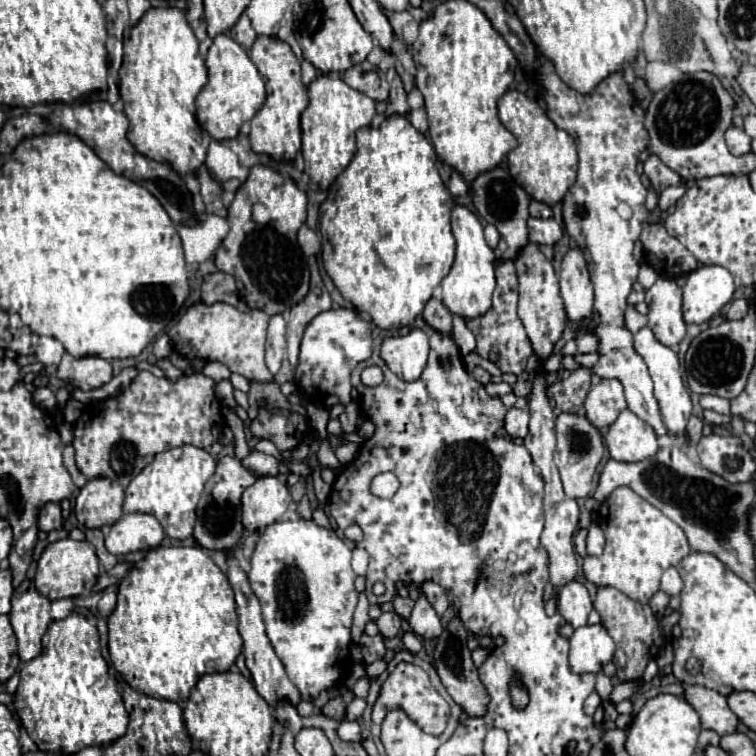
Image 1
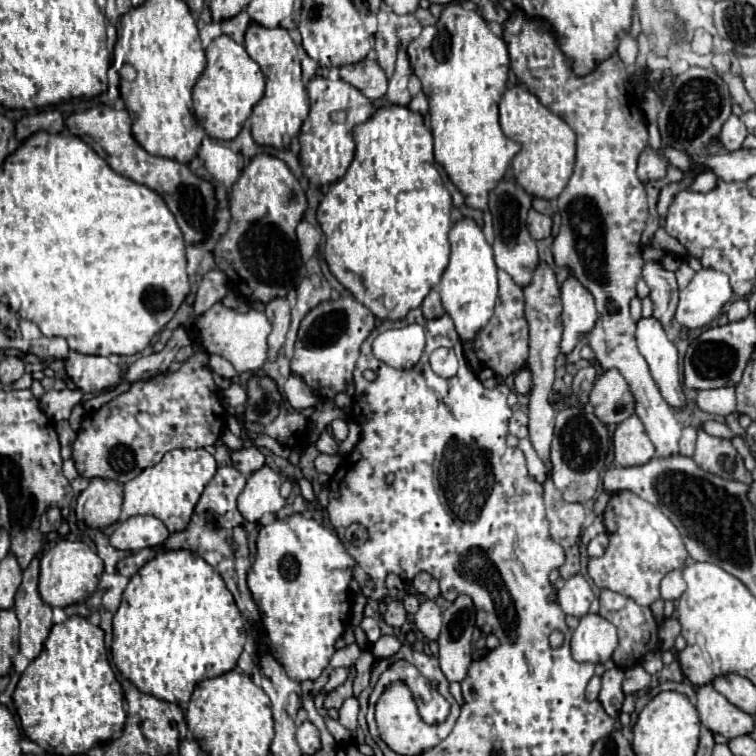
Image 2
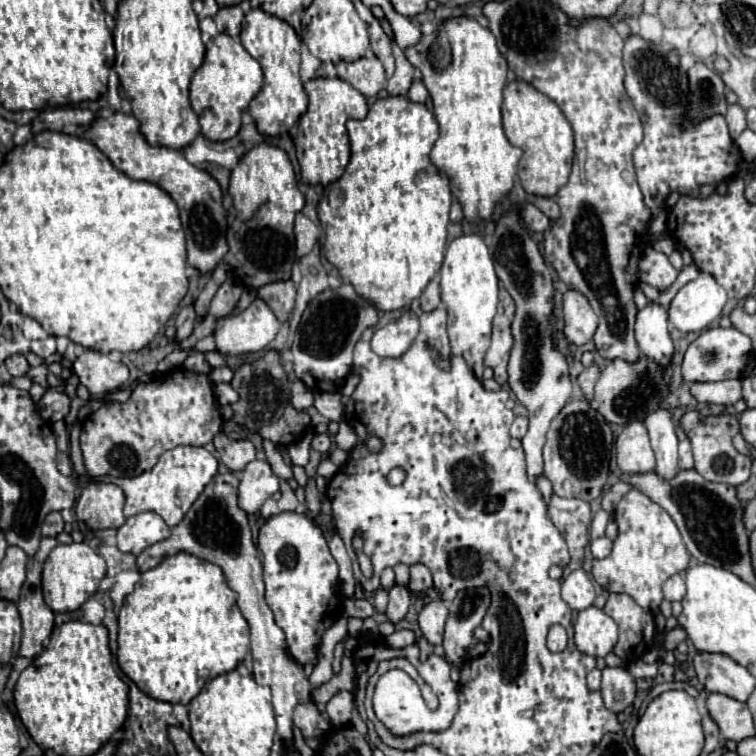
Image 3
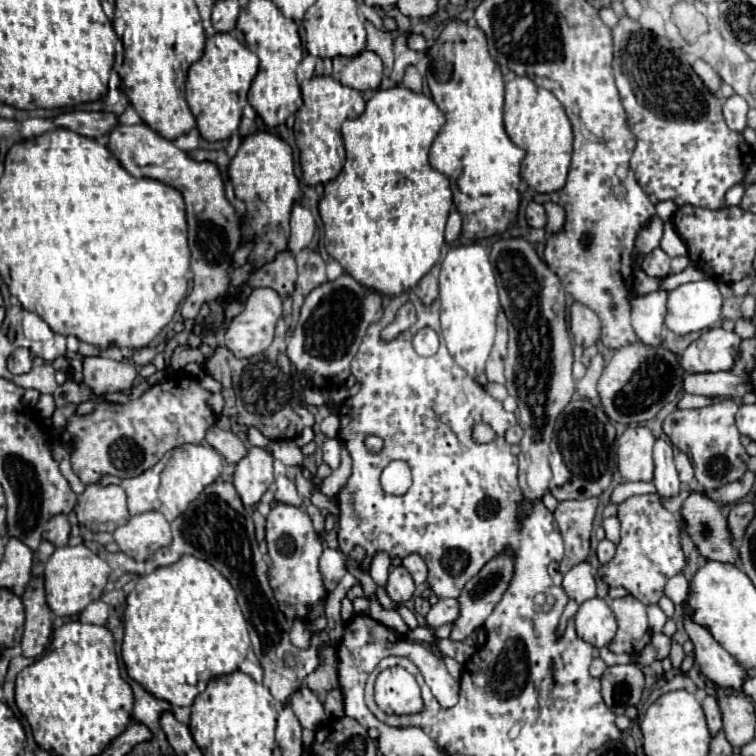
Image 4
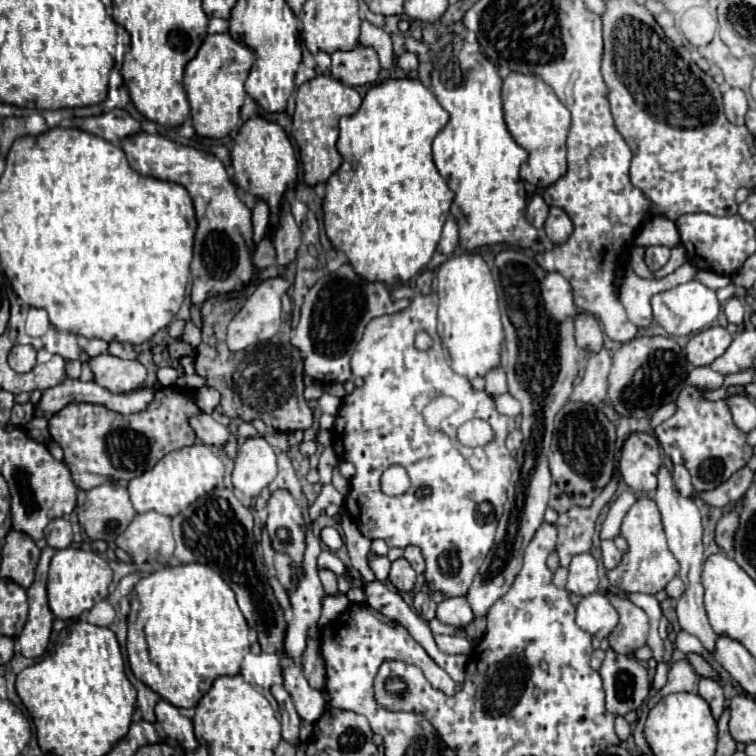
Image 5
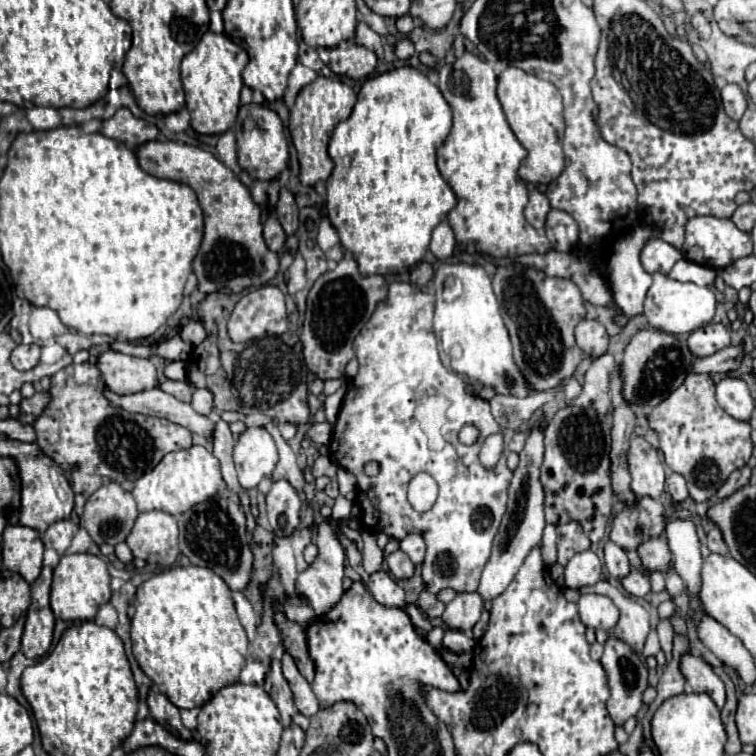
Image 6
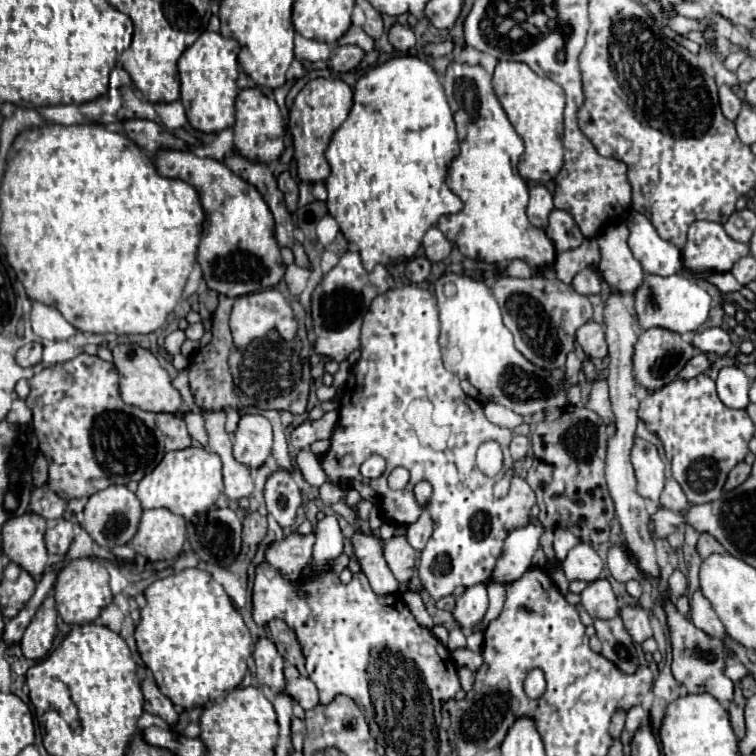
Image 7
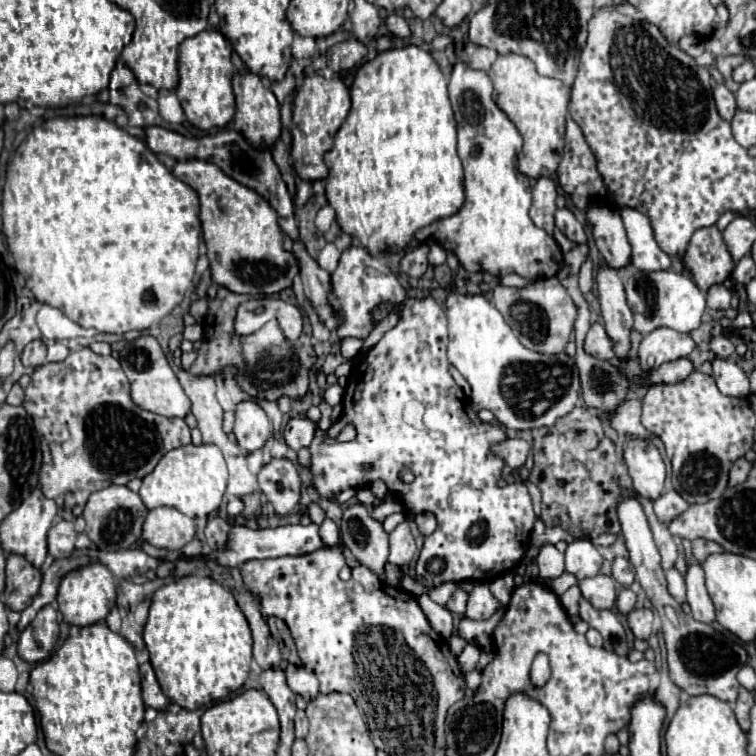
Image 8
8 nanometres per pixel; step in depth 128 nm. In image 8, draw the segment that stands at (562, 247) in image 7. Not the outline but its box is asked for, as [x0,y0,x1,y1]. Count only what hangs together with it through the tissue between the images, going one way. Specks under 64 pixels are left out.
[556,208,586,244]

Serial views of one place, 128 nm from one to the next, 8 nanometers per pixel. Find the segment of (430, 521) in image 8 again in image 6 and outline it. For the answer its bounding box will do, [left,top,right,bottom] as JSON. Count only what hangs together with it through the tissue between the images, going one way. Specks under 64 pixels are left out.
[400,534,426,564]

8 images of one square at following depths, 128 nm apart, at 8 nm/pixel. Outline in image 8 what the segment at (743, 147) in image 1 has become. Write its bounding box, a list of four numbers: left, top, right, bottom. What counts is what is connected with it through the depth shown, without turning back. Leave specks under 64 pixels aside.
[714,84,738,120]

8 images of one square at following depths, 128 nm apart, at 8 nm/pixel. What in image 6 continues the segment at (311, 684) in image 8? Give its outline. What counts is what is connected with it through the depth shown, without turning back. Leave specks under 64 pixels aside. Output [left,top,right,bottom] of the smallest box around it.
[282,654,320,718]

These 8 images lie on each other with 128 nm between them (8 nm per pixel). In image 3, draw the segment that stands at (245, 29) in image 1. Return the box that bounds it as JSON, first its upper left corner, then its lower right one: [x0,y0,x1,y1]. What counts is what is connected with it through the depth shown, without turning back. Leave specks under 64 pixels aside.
[214,6,244,38]

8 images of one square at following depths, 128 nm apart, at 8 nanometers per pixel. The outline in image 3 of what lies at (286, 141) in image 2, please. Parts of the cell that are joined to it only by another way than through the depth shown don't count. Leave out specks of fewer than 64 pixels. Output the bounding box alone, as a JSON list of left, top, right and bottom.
[240,8,308,136]

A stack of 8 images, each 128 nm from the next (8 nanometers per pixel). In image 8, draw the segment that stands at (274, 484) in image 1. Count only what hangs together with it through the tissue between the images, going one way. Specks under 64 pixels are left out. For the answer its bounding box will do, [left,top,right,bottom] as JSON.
[234,400,272,454]

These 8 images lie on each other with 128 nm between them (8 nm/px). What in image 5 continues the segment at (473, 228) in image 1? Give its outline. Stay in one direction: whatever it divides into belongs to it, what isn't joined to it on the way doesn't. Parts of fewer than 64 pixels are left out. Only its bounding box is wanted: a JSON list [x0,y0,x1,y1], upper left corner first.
[438,254,504,378]

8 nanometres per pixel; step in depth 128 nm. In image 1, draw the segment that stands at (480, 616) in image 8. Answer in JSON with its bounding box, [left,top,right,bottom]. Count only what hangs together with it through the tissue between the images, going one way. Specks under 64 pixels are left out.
[408,584,442,638]

